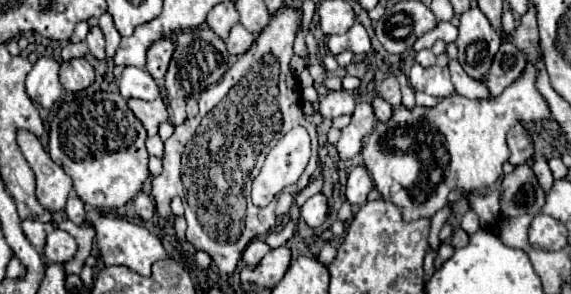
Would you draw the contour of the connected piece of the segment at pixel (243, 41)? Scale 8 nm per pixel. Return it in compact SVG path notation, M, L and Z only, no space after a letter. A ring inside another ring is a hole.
M237 23L232 28L228 40L226 40L228 54L230 56L240 56L240 54L244 54L252 46L252 42L254 42L254 34L250 34L242 24Z

